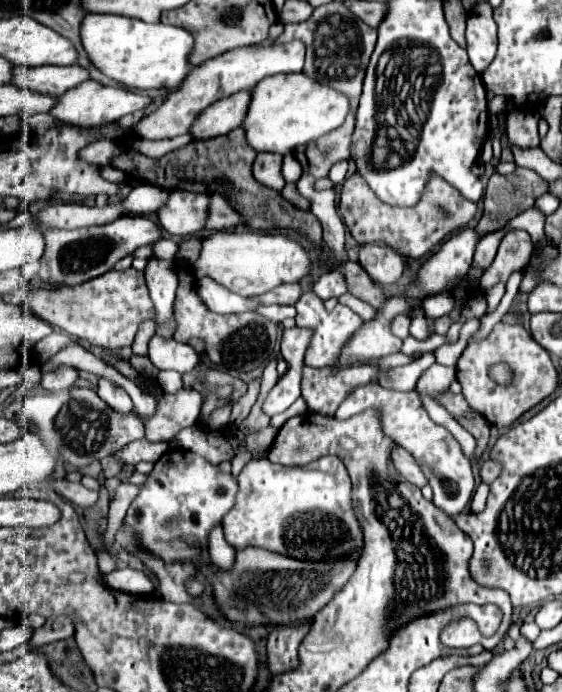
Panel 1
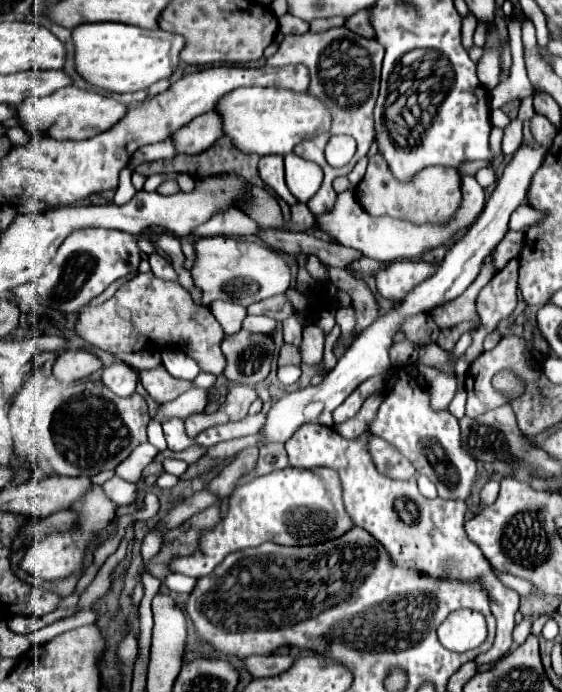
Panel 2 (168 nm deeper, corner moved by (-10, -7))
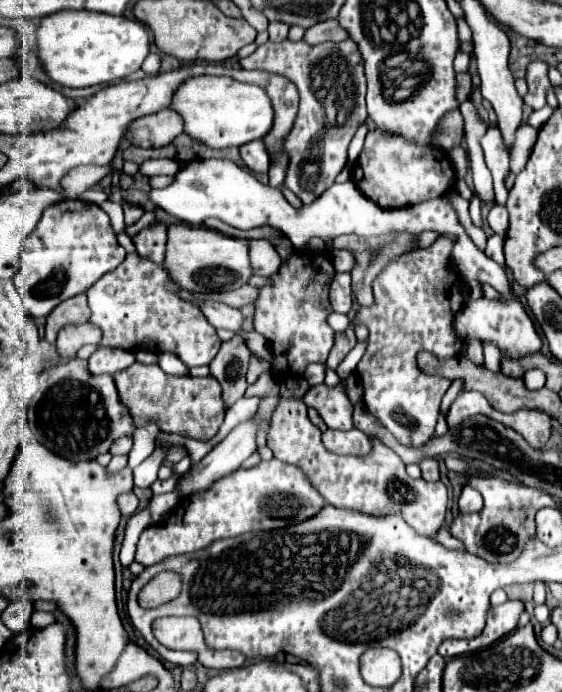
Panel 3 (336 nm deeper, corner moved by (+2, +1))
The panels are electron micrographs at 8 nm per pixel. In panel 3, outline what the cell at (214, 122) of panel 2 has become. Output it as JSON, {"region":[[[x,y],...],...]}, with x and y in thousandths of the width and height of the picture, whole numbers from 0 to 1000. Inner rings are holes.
{"region":[[[288,158],[263,169],[249,169],[224,186],[221,201],[246,212],[295,212],[327,189],[320,166],[306,158]]]}

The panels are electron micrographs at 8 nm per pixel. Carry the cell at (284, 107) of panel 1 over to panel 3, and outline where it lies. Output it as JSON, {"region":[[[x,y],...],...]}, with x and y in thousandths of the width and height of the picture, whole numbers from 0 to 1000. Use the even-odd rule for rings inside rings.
{"region":[[[356,108],[338,111],[313,129],[313,140],[306,140],[306,152],[324,175],[327,192],[345,204],[363,204],[363,210],[377,215],[427,212],[441,204],[466,201],[488,175],[488,158],[480,140],[466,126],[427,120],[413,111],[384,111],[384,108]]]}

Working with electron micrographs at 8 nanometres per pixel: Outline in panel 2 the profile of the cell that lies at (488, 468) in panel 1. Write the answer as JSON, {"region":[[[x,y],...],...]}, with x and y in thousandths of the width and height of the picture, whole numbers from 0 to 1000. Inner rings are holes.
{"region":[[[868,695],[865,701],[861,701],[861,707],[858,707],[858,712],[854,712],[854,718],[858,718],[858,727],[865,727],[865,730],[875,730],[879,724],[883,724],[883,718],[886,718],[886,710],[890,710],[890,698],[886,695]]]}

